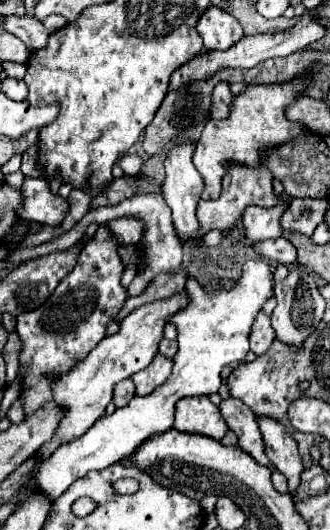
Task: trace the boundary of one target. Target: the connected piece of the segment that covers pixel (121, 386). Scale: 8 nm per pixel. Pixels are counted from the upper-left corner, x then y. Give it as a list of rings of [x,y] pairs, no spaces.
[[[127,378],[127,380],[121,380],[117,386],[115,386],[115,394],[113,394],[113,404],[119,408],[119,406],[125,406],[131,398],[135,396],[135,386],[133,382]]]

